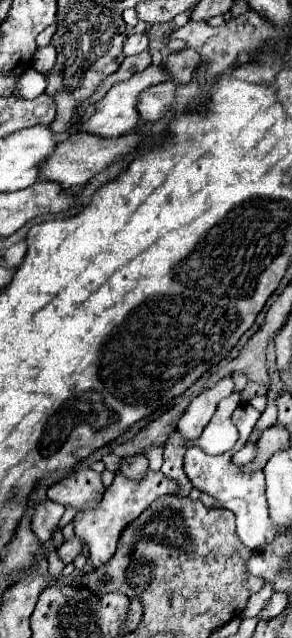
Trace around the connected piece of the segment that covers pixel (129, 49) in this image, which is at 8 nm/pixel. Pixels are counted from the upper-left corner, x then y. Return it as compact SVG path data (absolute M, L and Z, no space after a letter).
M136 33L136 35L130 35L124 43L124 55L138 55L142 51L148 49L148 37L146 33Z

